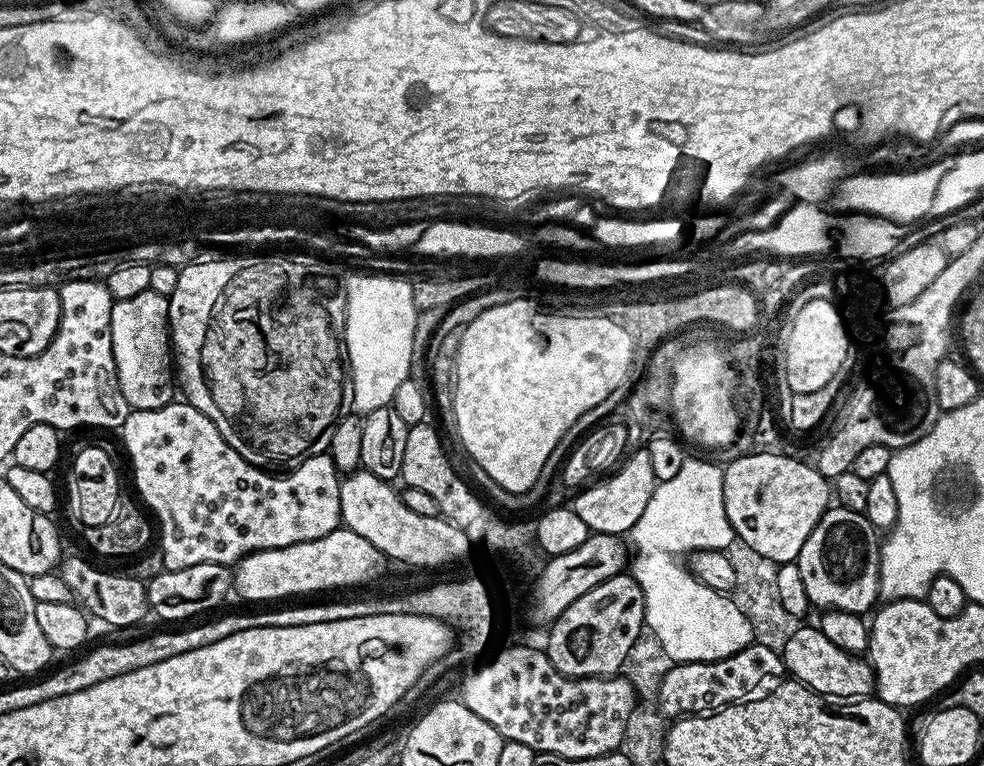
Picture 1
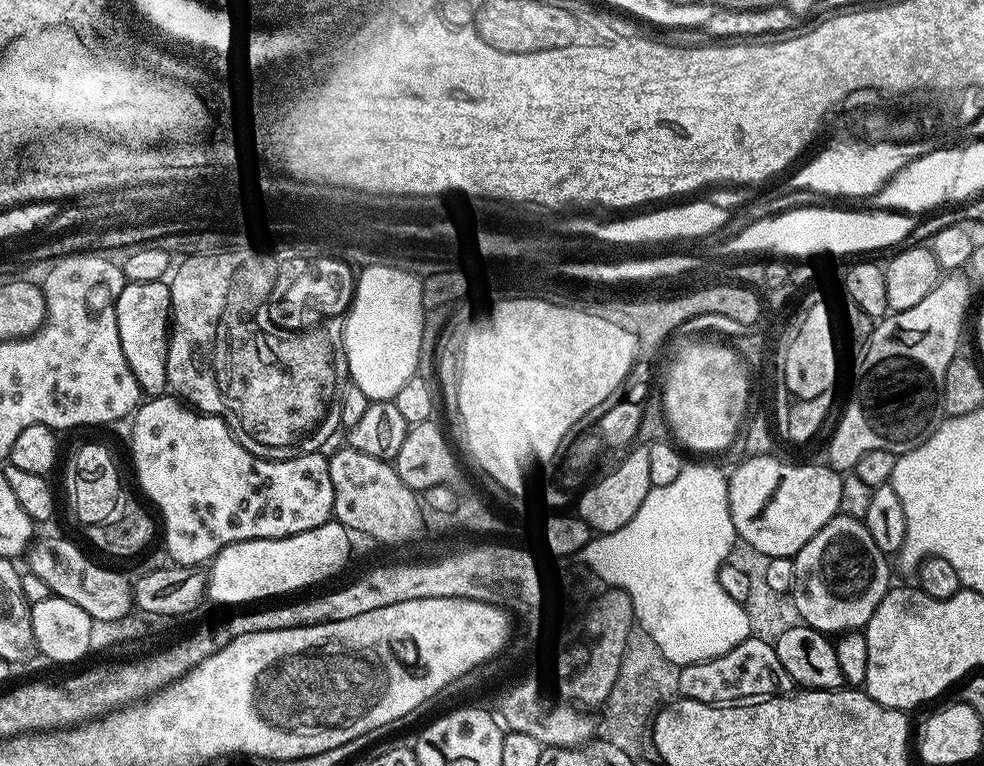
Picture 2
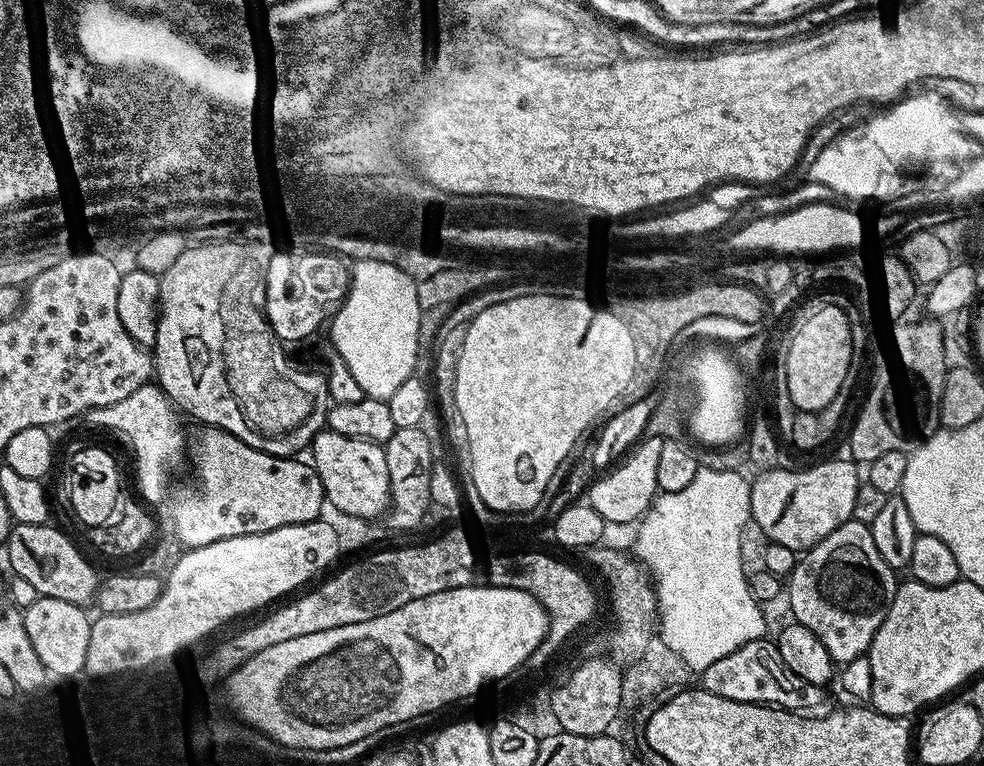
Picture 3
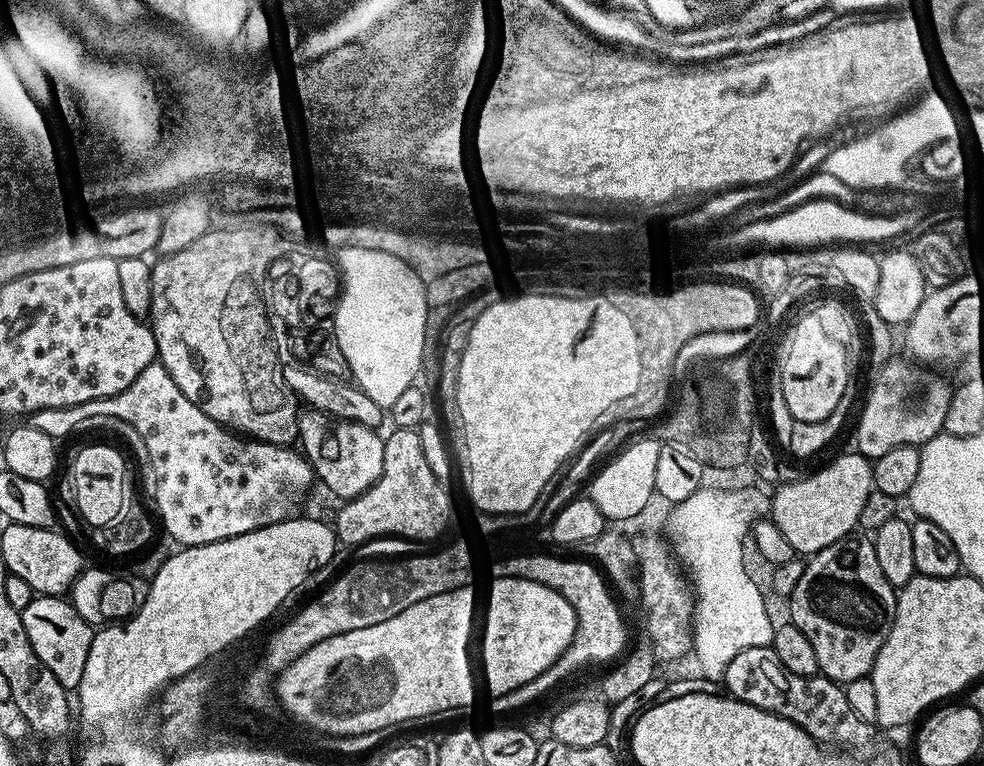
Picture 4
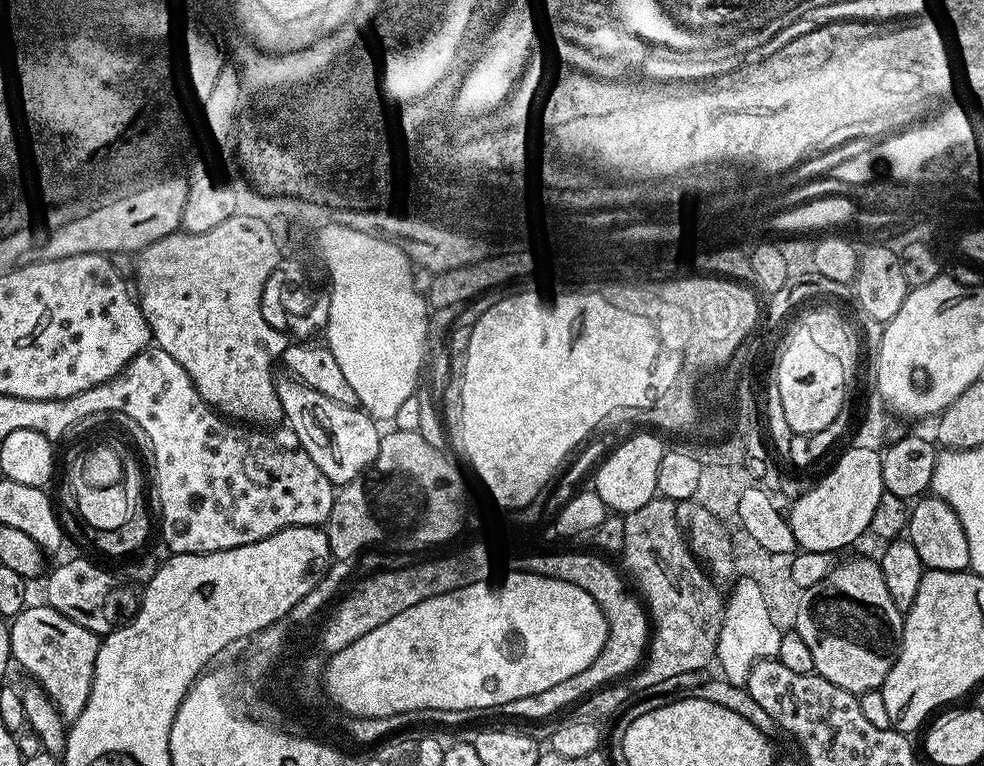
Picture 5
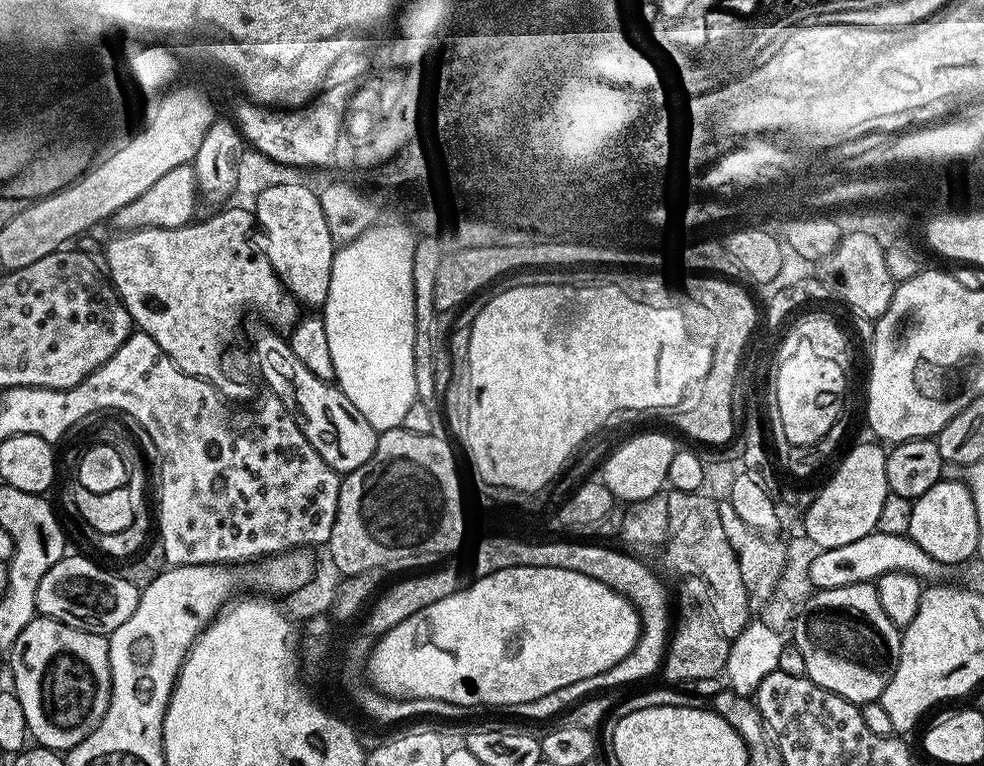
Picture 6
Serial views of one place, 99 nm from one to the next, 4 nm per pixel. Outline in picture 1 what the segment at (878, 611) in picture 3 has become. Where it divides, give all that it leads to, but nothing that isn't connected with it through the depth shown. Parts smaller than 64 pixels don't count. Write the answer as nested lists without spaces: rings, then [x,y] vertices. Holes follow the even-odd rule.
[[[832,506],[822,514],[818,526],[810,530],[810,538],[806,538],[794,561],[802,574],[802,586],[806,588],[809,605],[816,607],[817,604],[820,610],[833,608],[864,614],[868,607],[871,609],[877,603],[881,541],[878,536],[876,540],[876,535],[877,529],[863,512]]]

